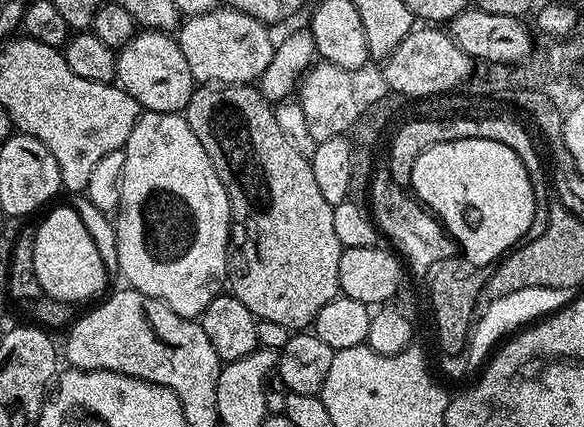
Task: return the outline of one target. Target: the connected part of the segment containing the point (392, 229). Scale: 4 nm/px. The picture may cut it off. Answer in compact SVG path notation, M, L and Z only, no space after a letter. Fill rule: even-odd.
M374 182L367 192L367 199L369 198L367 207L371 212L373 222L377 225L378 232L384 238L386 235L394 243L392 246L404 256L407 263L407 258L409 258L409 263L413 267L432 269L437 263L454 258L455 244L444 226L408 190L394 185L392 182L384 182Z

